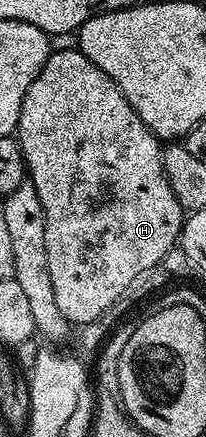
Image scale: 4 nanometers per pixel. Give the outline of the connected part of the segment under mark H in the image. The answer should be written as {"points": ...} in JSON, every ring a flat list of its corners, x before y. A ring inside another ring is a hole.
{"points":[[77,49,52,51,41,73,37,73,33,85,29,85,25,101,21,101,17,142,23,154,26,178,37,189,37,197,45,213,45,253,49,257,49,281,53,281,53,297,57,297,61,313,65,313,72,325,93,322,113,306,126,287,132,284,133,277,140,276,145,269,153,269,176,246,180,238,185,212,165,177,163,147,157,136,143,124,141,117,137,117,133,105,129,105,125,93,121,93,113,77,109,77,109,73,101,73,101,69,97,69,97,65,93,65,93,61,89,61,89,57,85,57]]}

